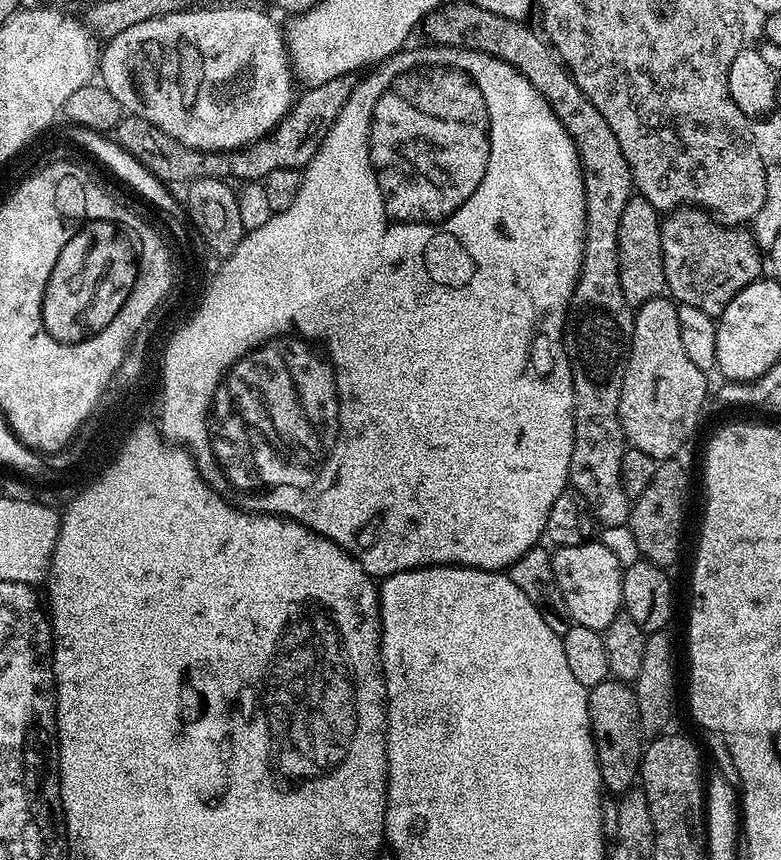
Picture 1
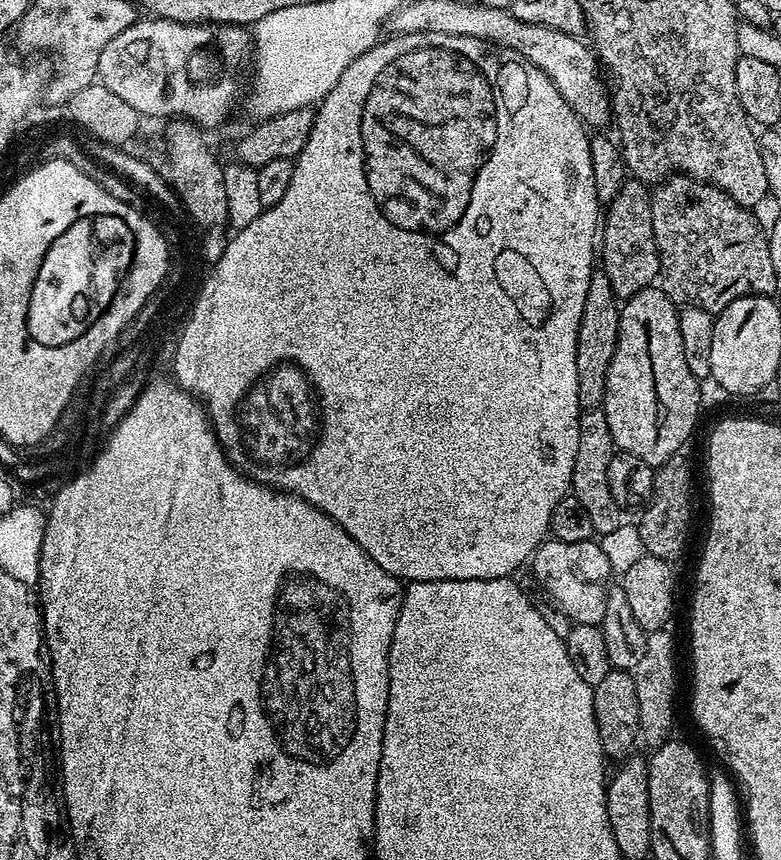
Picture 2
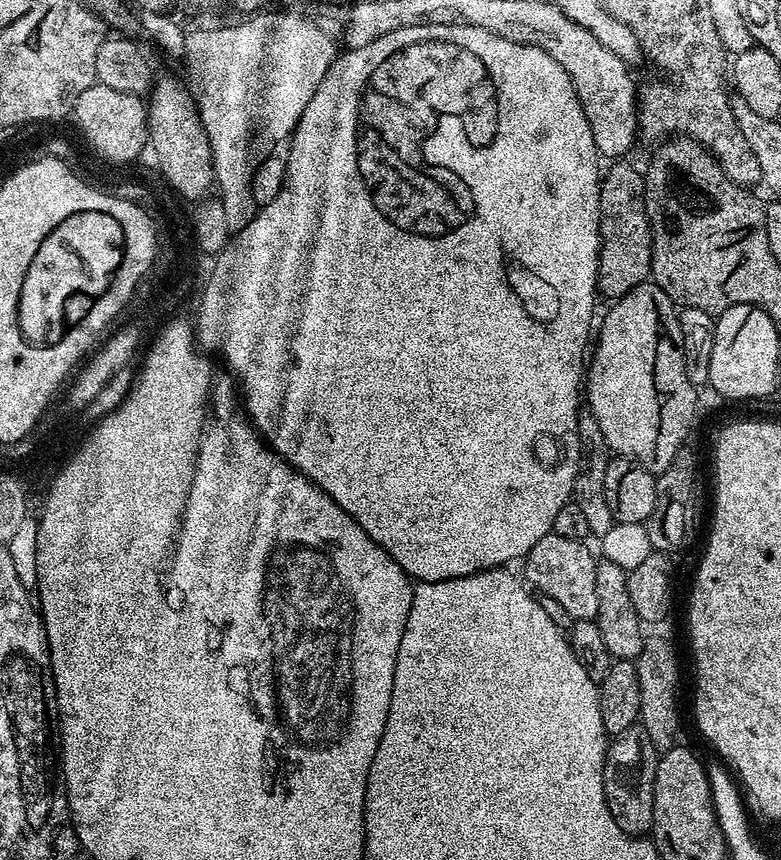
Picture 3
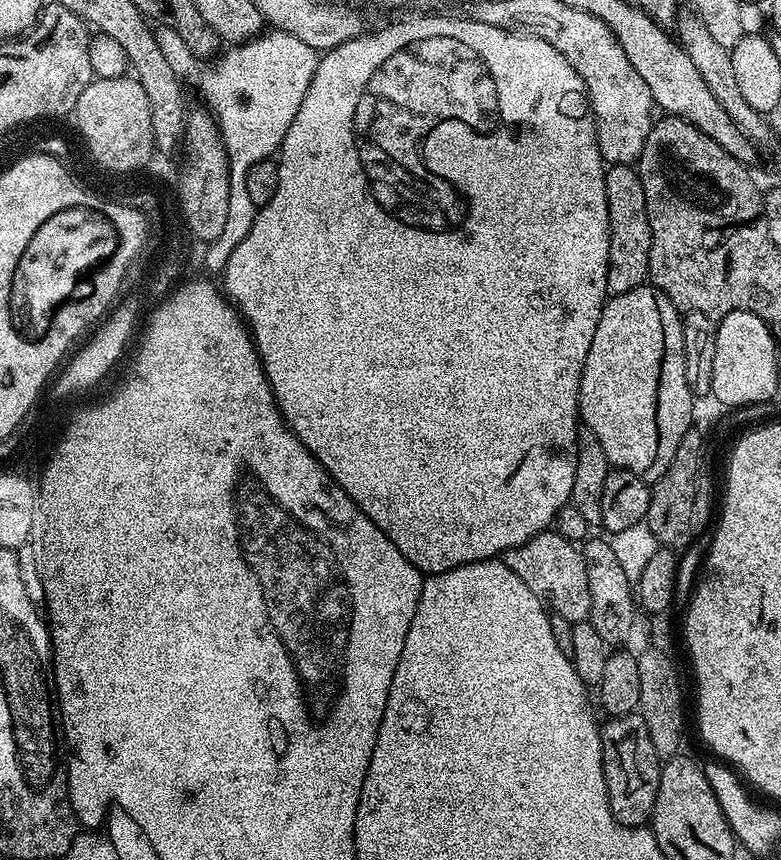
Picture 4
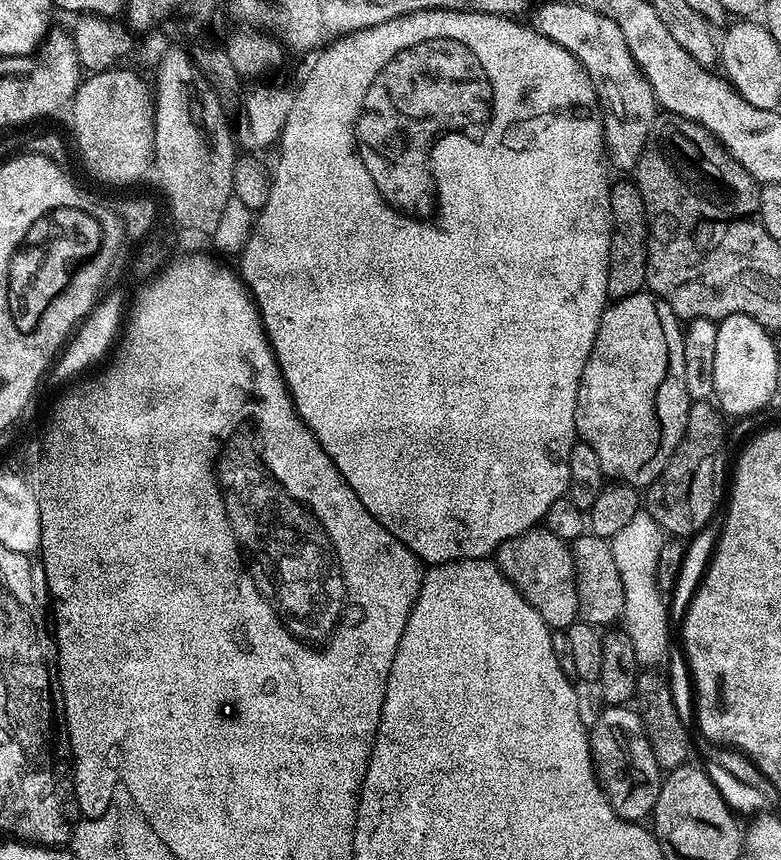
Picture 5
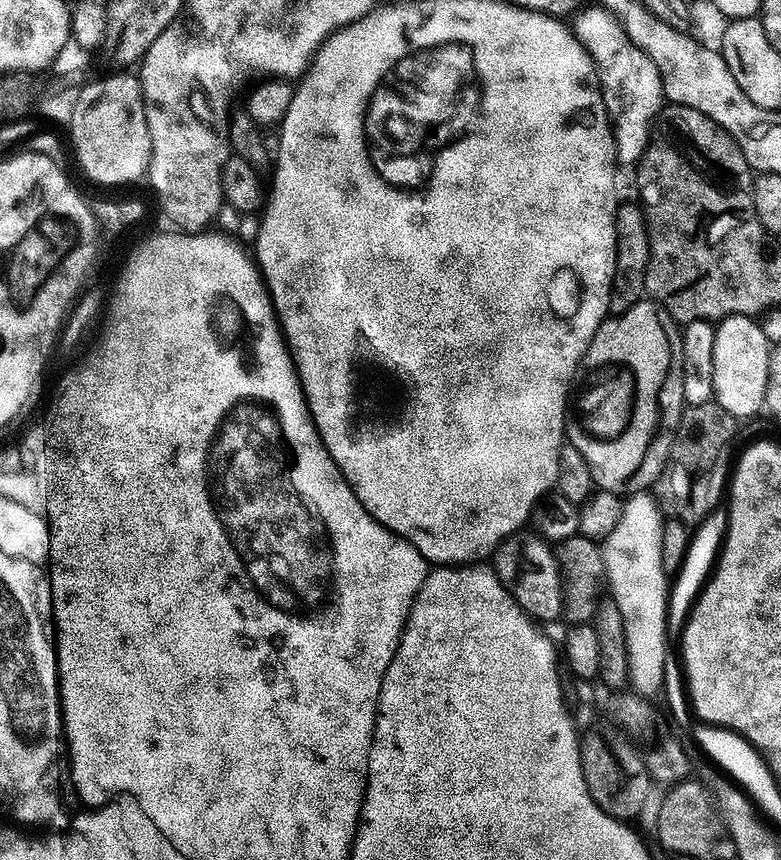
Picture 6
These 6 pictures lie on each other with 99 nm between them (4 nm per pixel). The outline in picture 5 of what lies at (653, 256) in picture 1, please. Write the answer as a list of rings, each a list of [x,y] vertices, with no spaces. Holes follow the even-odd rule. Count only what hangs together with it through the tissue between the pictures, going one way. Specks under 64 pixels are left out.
[[[628,178],[609,187],[612,233],[608,255],[608,294],[613,301],[632,296],[645,287],[648,279],[648,219],[638,186]]]

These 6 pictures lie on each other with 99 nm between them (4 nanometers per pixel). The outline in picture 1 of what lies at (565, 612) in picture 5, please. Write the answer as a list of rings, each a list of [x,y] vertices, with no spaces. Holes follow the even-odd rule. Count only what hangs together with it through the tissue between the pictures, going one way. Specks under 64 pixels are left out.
[[[599,542],[557,547],[555,551],[551,553],[554,578],[566,602],[571,623],[603,633],[610,626],[610,622],[614,622],[614,618],[621,615],[625,569],[618,562],[618,558],[614,558],[614,554],[610,554],[610,550],[606,550],[606,546]]]

